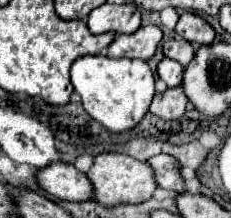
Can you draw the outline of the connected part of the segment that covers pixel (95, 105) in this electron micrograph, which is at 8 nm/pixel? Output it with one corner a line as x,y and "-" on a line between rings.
83,55
71,65
71,83
81,95
83,109
113,133
133,129
149,111
155,95
153,73
141,59
115,59
107,55

